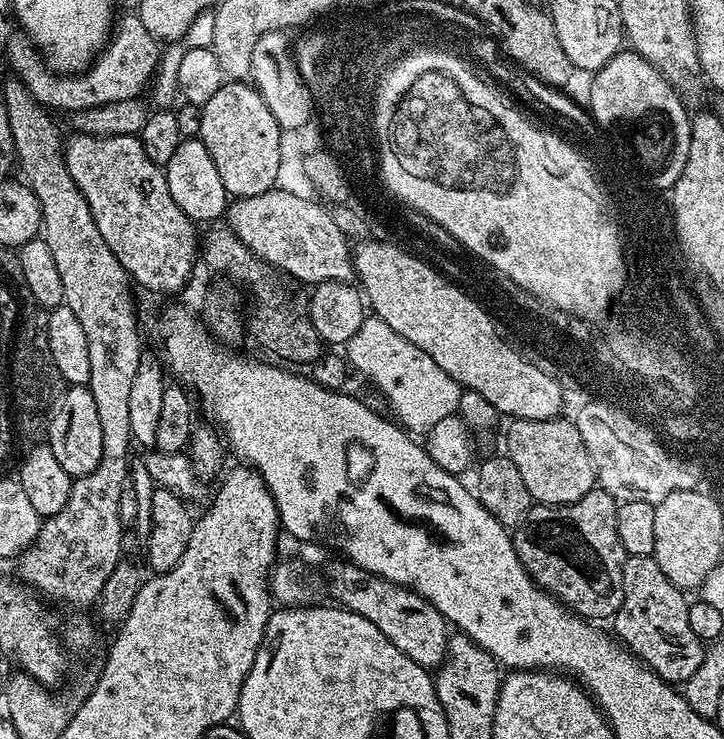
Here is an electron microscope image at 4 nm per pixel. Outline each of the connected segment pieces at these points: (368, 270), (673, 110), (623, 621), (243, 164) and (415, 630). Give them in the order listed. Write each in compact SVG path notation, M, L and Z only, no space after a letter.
M368 238L355 245L354 272L366 297L367 307L376 318L386 322L395 333L430 354L460 384L461 389L482 394L482 398L486 398L486 402L490 402L490 406L494 406L501 417L508 416L512 420L552 420L561 415L560 407L563 404L565 407L566 392L559 388L561 385L556 378L548 380L538 367L526 360L521 362L520 356L512 356L509 341L503 335L493 334L492 328L488 328L488 319L480 316L477 308L472 308L472 303L464 300L464 296L460 296L456 288L448 288L448 284L444 284L444 280L439 280L437 276L432 276L432 272L428 272L424 264L408 260L408 256L403 255L395 244L388 243L383 238L374 239Z
M621 50L606 66L599 68L591 77L592 85L588 88L588 104L592 109L593 121L604 116L604 120L612 120L612 116L636 116L636 112L644 112L644 108L668 108L668 116L676 120L676 136L680 136L680 148L690 148L692 137L692 121L690 112L684 109L681 93L673 88L661 72L649 60L642 58L631 50Z
M653 555L628 556L624 562L622 582L624 583L624 597L622 606L614 617L615 635L629 652L639 656L667 684L682 686L688 681L690 674L694 674L694 670L698 670L698 666L702 666L702 658L706 651L705 641L700 640L698 634L694 634L694 630L690 630L689 601L684 600L685 593L676 588L674 582L670 582L670 578L666 578L666 574L662 574L662 566L658 566Z
M224 82L212 100L200 110L198 139L210 150L214 166L229 197L253 196L277 187L280 176L282 130L270 114L270 106L248 82Z
M339 563L328 568L327 595L329 592L336 599L333 601L349 612L357 612L374 622L374 626L378 626L378 630L382 630L382 634L386 634L386 638L390 638L390 642L394 642L394 646L398 646L398 650L402 650L406 658L418 662L418 666L429 670L439 668L448 652L450 625L442 614L438 614L435 606L409 588L370 574L356 564Z

